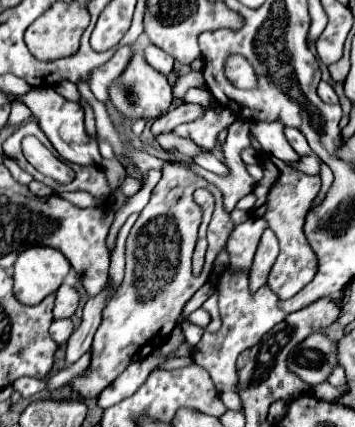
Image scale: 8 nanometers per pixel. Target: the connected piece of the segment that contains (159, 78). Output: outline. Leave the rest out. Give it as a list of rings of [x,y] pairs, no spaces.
[[[135,53],[131,57],[125,73],[109,87],[109,97],[111,97],[111,103],[115,105],[115,109],[129,119],[139,119],[139,117],[155,119],[169,109],[169,105],[173,101],[173,91],[171,91],[171,85],[167,81],[167,77],[161,75],[159,71],[151,69],[145,63],[141,53]]]

